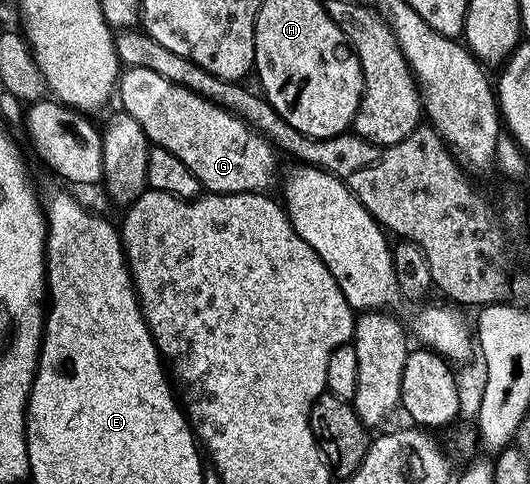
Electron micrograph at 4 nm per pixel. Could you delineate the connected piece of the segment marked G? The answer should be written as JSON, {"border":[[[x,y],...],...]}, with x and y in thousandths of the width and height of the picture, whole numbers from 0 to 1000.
{"border":[[[272,138],[238,143],[225,157],[219,200],[230,207],[228,231],[249,238],[249,246],[272,262],[272,279],[283,298],[309,304],[309,312],[325,312],[325,320],[332,320],[332,329],[340,329],[340,337],[347,337],[347,345],[370,362],[387,397],[491,399],[508,393],[508,382],[517,374],[517,355],[525,349],[526,318],[504,283],[494,281],[485,267],[472,264],[443,233],[332,171],[317,171],[309,155],[294,155],[294,147],[279,147]]]}

